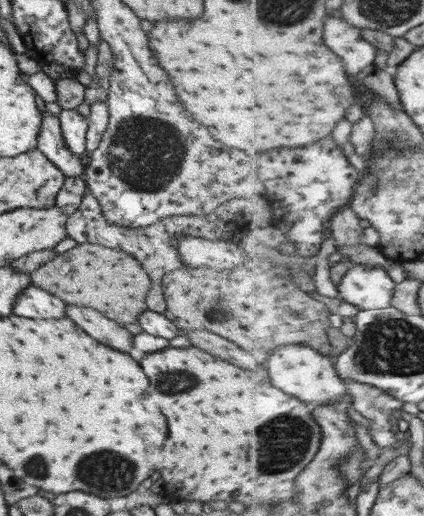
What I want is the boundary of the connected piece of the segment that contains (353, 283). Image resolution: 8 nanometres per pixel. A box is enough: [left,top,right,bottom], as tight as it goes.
[339,265,397,310]

